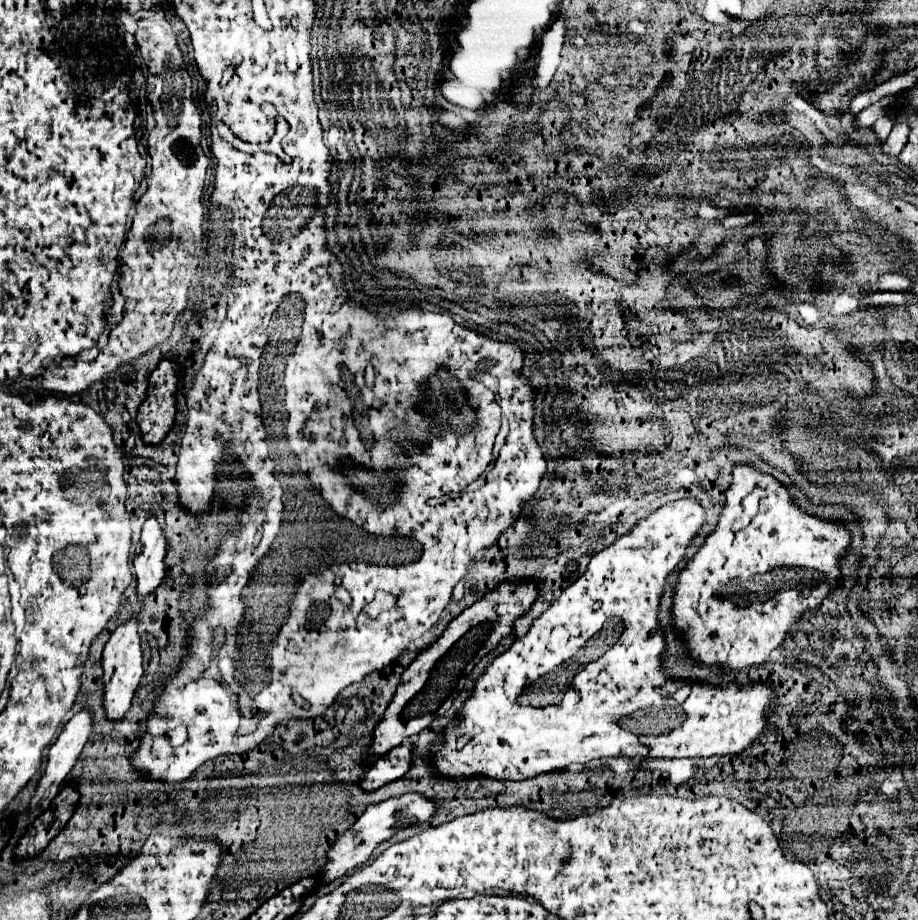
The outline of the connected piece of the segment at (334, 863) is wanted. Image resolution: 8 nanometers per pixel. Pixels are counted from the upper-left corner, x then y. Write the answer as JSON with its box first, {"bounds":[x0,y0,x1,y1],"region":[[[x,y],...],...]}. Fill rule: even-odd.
{"bounds":[320,793,436,885],"region":[[[404,793],[400,797],[392,797],[386,799],[378,805],[372,805],[364,811],[364,815],[352,825],[352,829],[348,829],[328,851],[328,863],[324,865],[324,869],[320,871],[320,883],[326,885],[332,879],[348,873],[350,869],[364,865],[372,851],[386,839],[390,839],[396,831],[412,825],[412,823],[424,823],[430,821],[436,815],[436,803],[432,803],[432,799],[424,799],[424,795],[420,793]]]}

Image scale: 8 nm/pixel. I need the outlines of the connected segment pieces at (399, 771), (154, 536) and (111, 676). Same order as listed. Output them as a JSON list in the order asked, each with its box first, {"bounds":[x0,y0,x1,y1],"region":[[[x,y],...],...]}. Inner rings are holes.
[{"bounds":[360,743,416,791],"region":[[[402,743],[402,745],[394,747],[392,751],[388,751],[386,755],[380,755],[372,763],[372,767],[360,777],[360,785],[366,791],[374,791],[390,781],[400,779],[402,775],[406,775],[410,771],[414,749],[416,747],[412,743]]]},{"bounds":[134,517,168,593],"region":[[[148,517],[142,527],[140,541],[134,555],[134,571],[138,579],[138,593],[154,591],[164,579],[164,557],[168,551],[168,537],[156,517]]]},{"bounds":[102,615,144,719],"region":[[[132,615],[124,625],[118,625],[104,647],[102,655],[102,667],[104,667],[104,707],[108,719],[122,719],[124,713],[130,709],[132,695],[140,683],[140,677],[144,673],[142,669],[142,643],[138,635],[138,623],[140,617]]]}]

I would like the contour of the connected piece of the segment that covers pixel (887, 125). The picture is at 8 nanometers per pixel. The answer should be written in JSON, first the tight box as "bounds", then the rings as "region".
{"bounds":[874,115,892,141],"region":[[[886,115],[886,117],[880,117],[876,123],[874,123],[874,129],[876,129],[876,133],[878,133],[878,137],[884,141],[886,137],[888,137],[888,133],[890,133],[890,129],[892,129],[892,115]]]}

